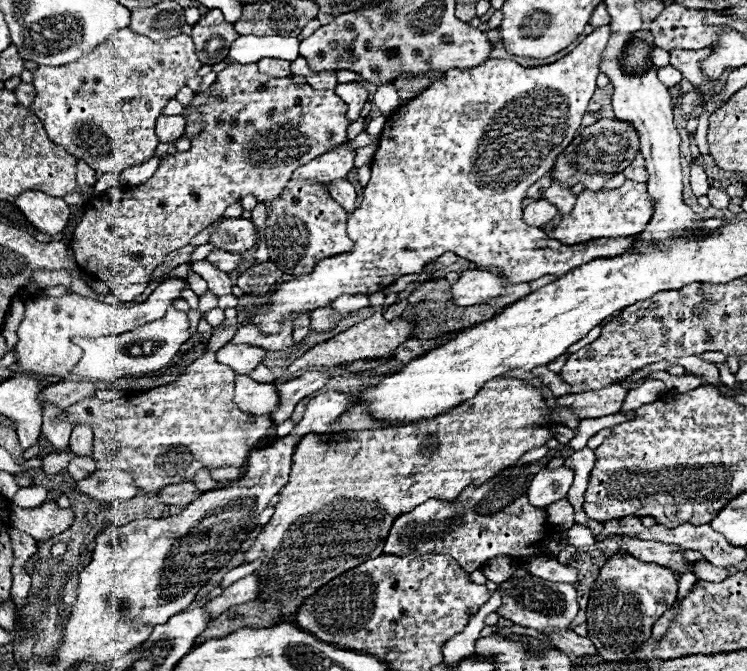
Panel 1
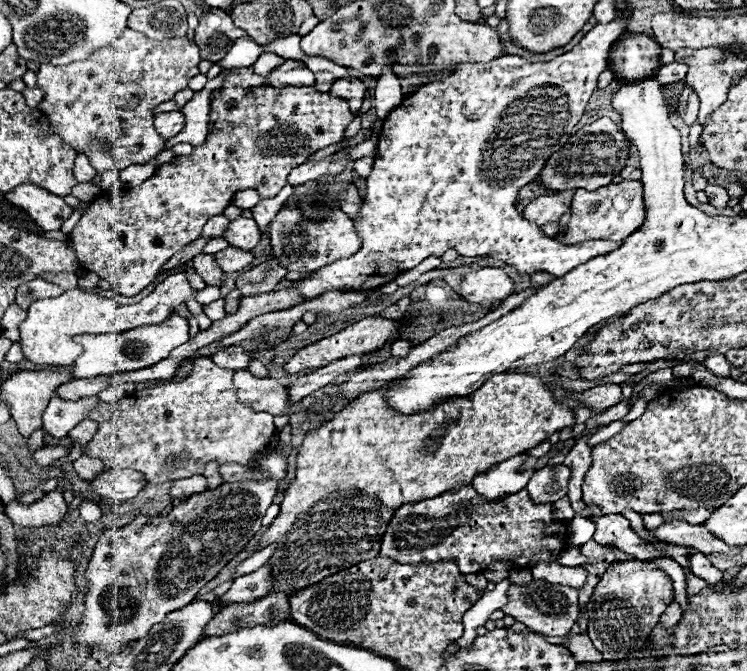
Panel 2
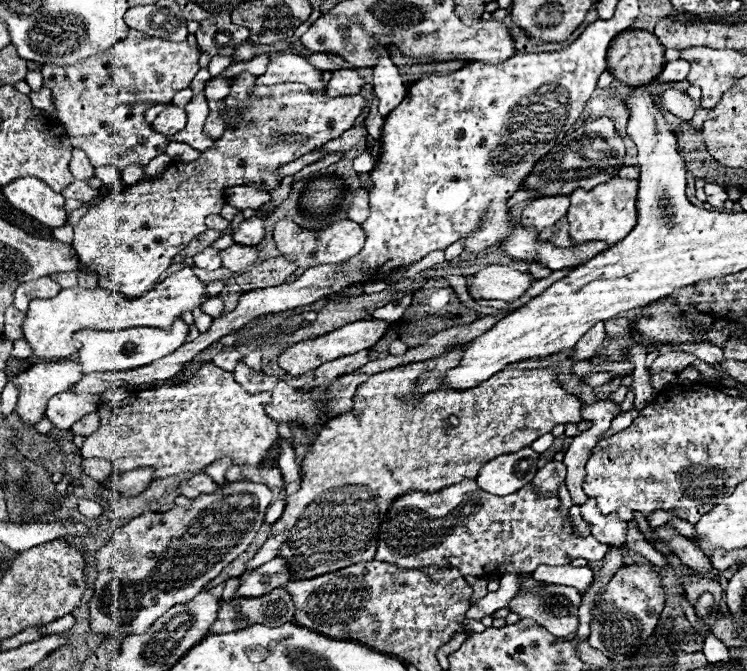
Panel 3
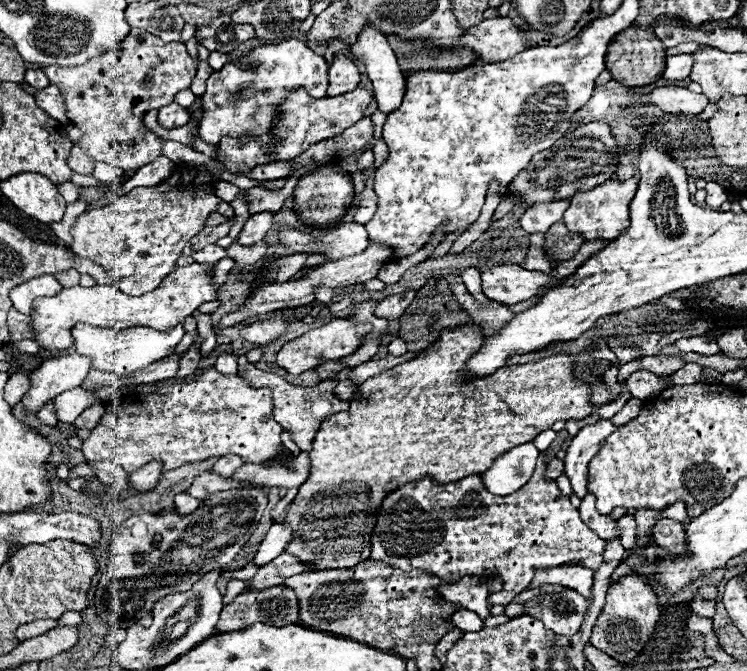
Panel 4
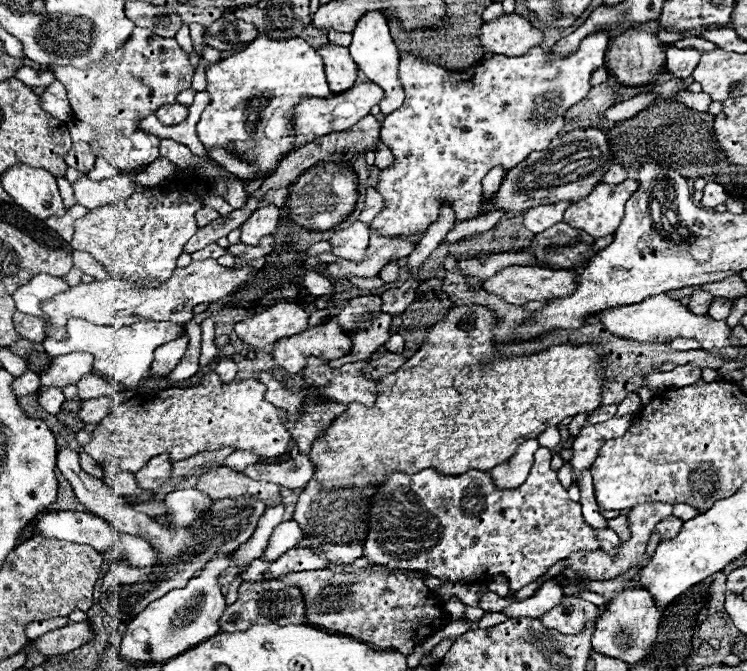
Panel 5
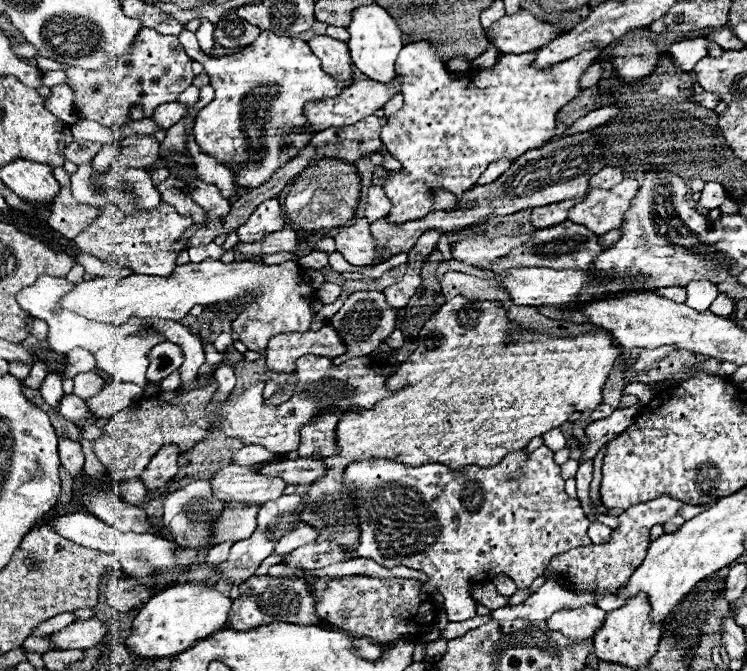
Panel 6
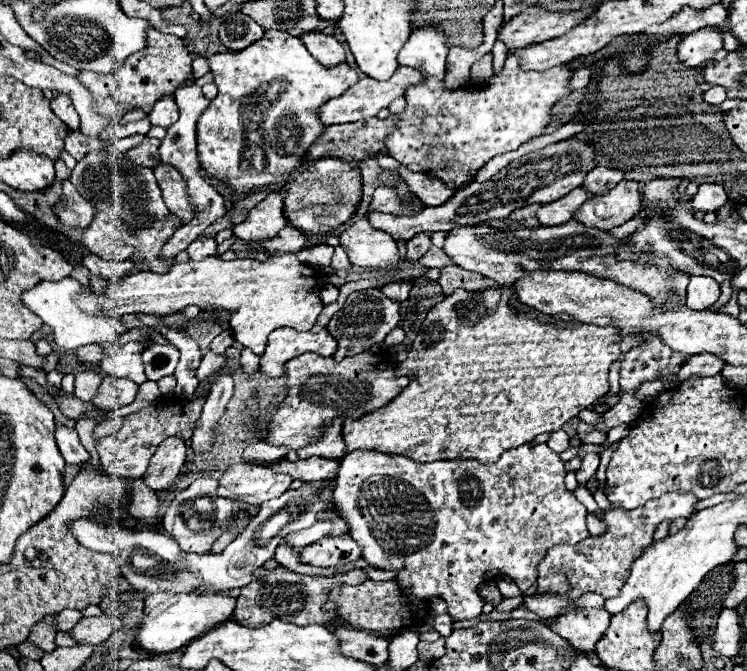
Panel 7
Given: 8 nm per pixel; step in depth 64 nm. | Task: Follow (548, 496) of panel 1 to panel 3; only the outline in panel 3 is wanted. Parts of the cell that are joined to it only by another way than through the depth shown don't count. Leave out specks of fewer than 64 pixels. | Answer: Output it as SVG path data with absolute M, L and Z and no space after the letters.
M548 462L540 468L532 480L532 488L540 496L554 496L560 490L560 484L566 480L566 466L562 462Z

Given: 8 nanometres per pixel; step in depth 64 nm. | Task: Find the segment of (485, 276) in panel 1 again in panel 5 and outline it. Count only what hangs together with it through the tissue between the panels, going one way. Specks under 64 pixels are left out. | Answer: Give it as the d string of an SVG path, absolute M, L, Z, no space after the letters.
M508 266L498 270L492 278L484 280L482 286L494 296L504 298L508 304L522 306L530 300L550 300L570 296L576 290L576 272L570 270L546 270L546 268L528 268L528 266Z

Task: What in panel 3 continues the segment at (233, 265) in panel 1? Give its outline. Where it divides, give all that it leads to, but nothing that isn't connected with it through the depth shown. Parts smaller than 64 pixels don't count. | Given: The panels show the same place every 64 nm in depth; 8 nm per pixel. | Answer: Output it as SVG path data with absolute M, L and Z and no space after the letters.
M232 244L230 248L220 252L220 258L222 258L222 266L224 268L228 268L234 274L240 274L240 272L244 272L248 266L252 266L256 262L258 250L256 248L248 248L248 246Z

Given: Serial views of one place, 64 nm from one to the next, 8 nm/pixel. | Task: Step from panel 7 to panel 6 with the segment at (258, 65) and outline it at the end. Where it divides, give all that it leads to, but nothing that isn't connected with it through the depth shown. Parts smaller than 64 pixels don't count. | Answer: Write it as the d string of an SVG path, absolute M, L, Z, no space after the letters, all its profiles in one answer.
M188 30L180 32L178 40L186 54L204 66L210 76L210 86L216 92L214 100L194 122L196 142L202 152L214 156L220 164L240 168L240 172L236 172L236 184L244 188L258 188L264 184L310 142L312 136L304 132L304 104L324 96L338 96L344 90L320 68L320 60L300 38L276 36L264 30L250 46L222 58L202 54L196 36Z

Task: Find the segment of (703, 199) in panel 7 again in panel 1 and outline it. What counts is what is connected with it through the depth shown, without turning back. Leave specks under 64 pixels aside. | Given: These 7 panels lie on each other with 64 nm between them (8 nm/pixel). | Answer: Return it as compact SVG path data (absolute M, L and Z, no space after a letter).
M710 188L708 190L708 200L710 200L710 204L714 208L720 208L720 210L728 208L728 204L730 204L730 196L720 188Z

